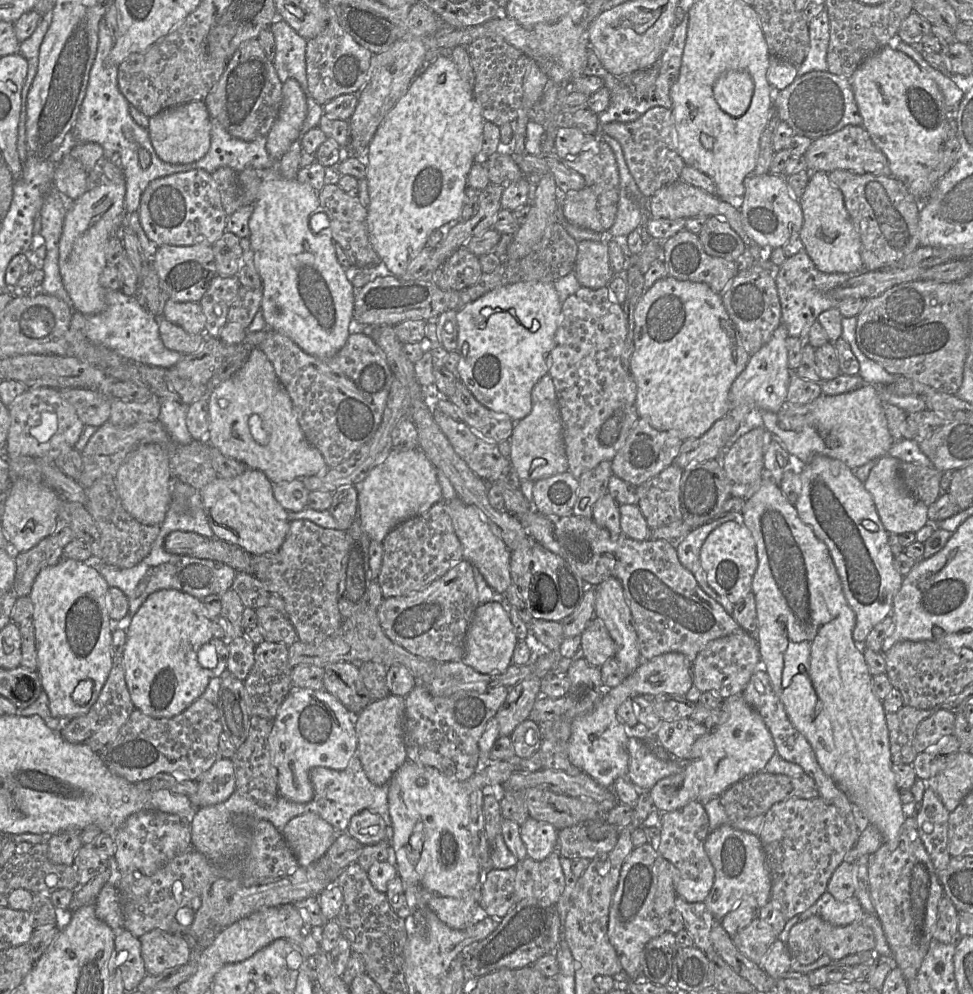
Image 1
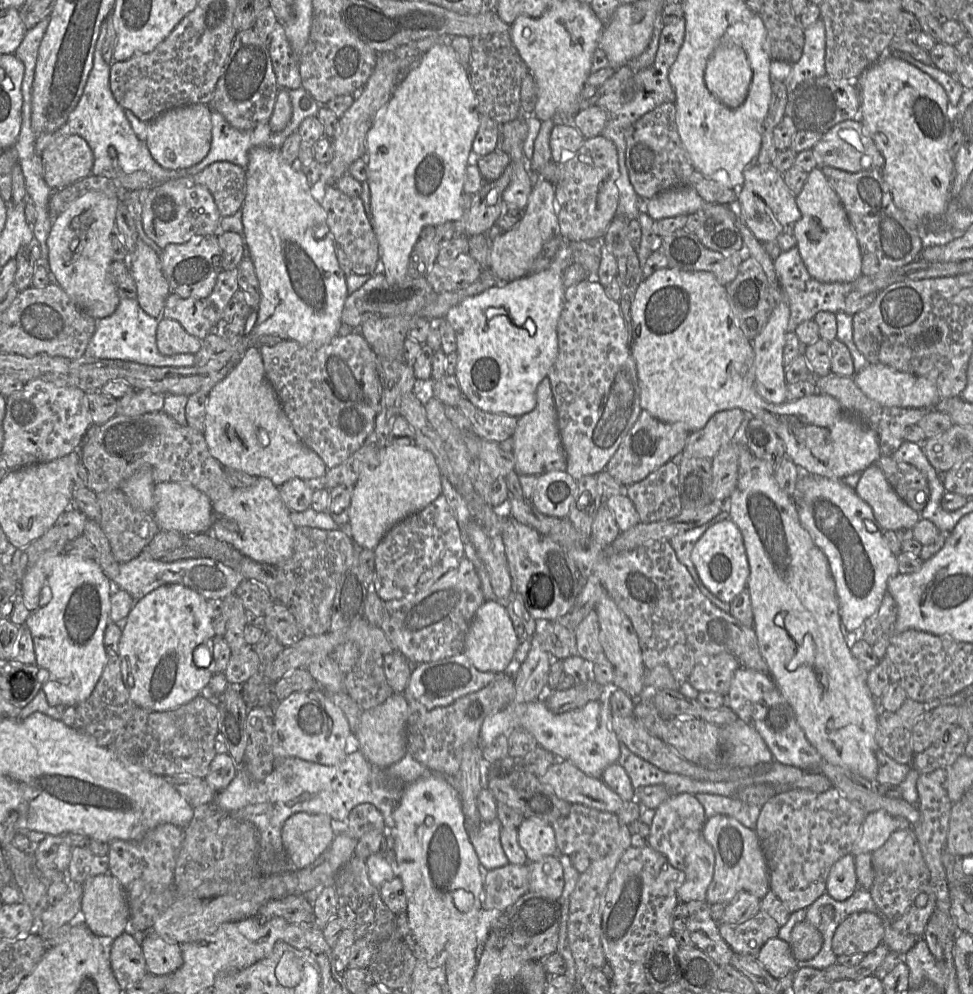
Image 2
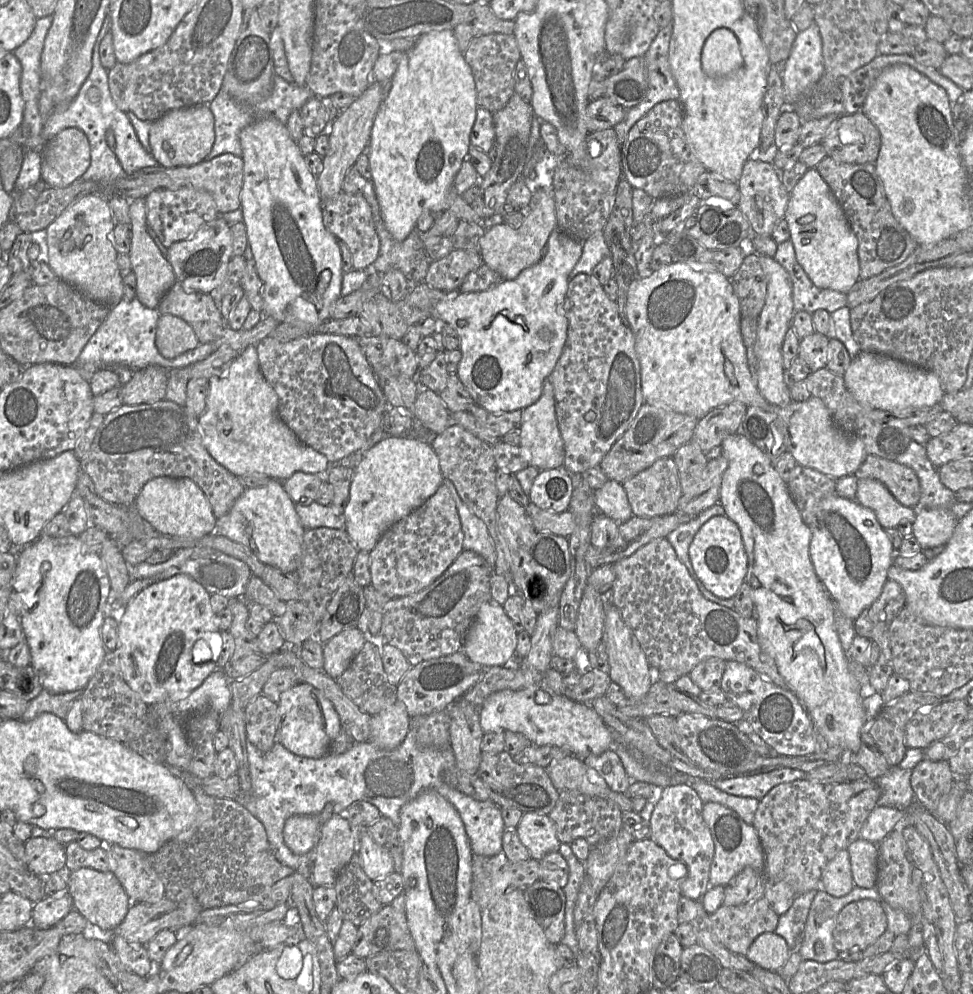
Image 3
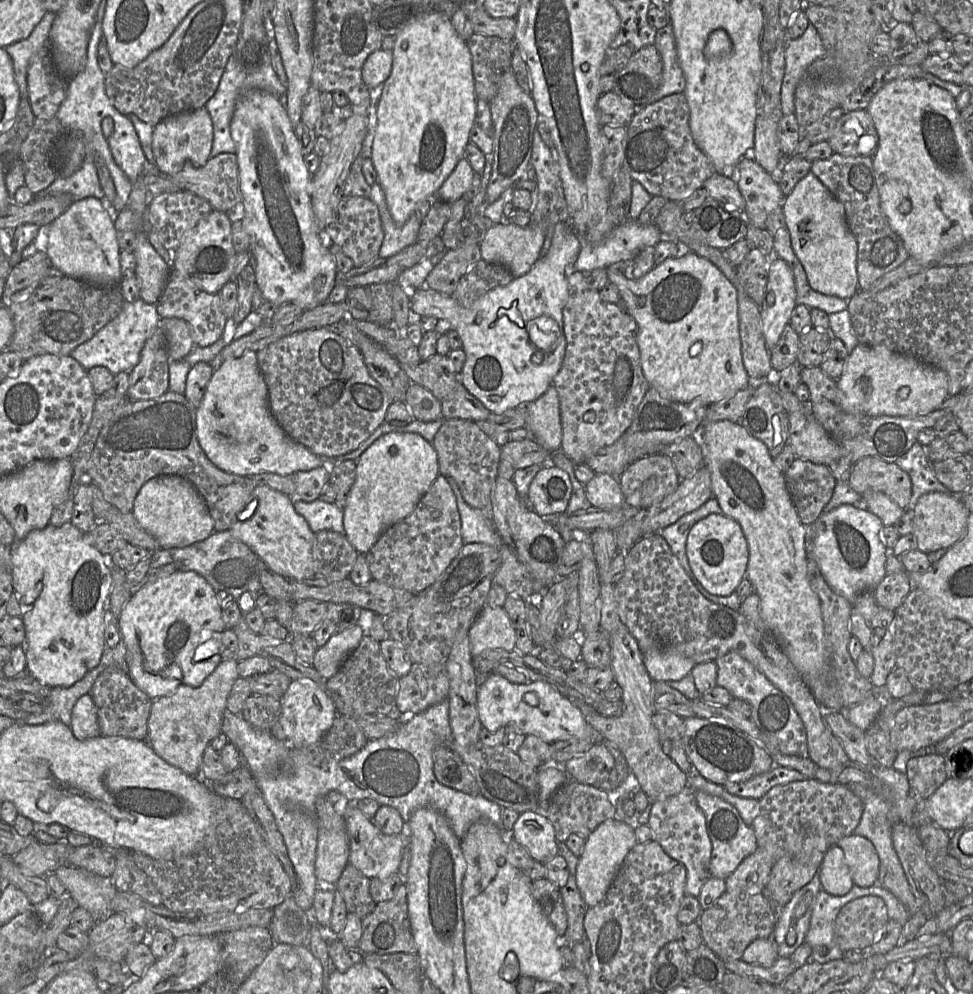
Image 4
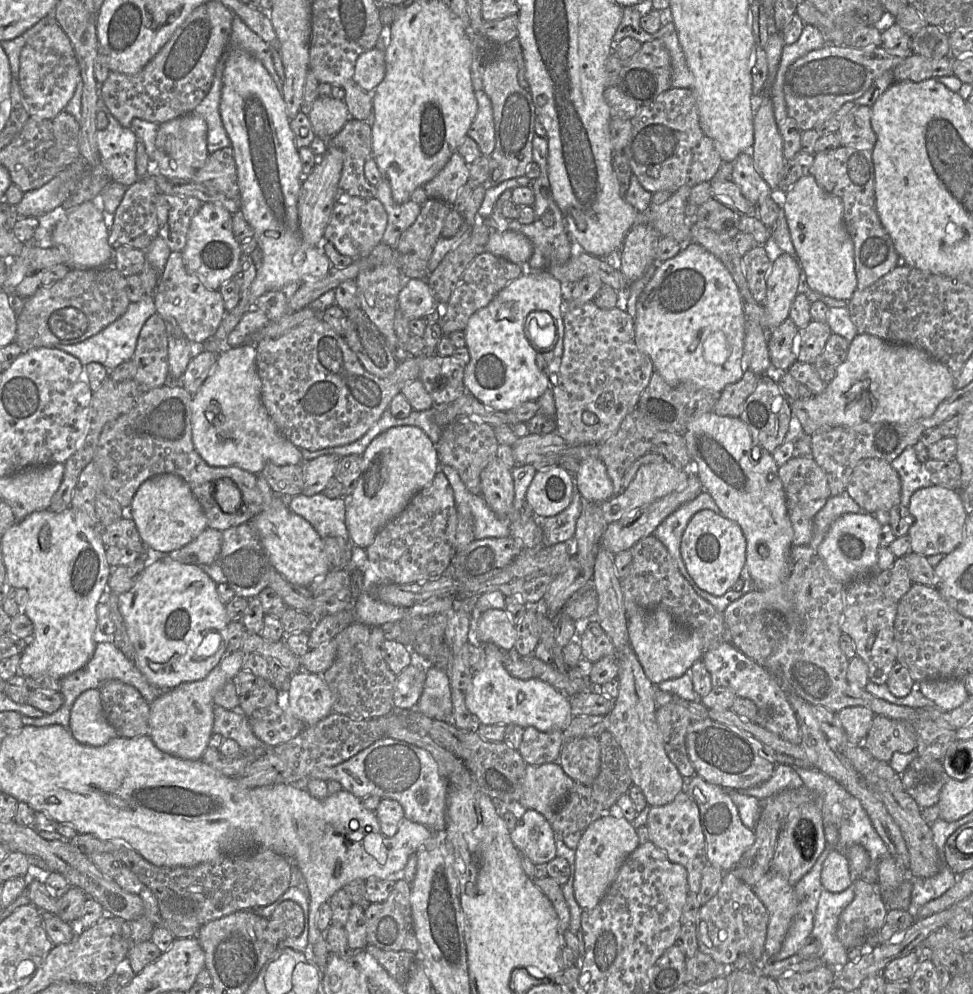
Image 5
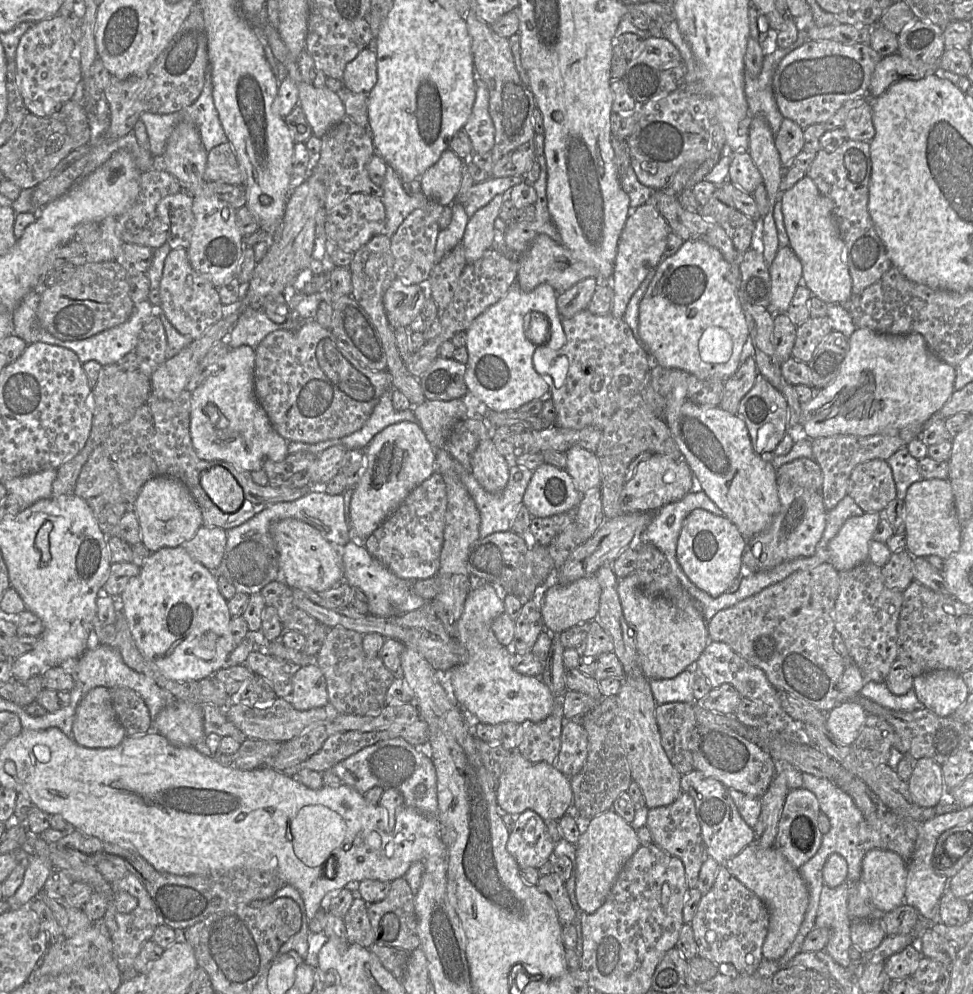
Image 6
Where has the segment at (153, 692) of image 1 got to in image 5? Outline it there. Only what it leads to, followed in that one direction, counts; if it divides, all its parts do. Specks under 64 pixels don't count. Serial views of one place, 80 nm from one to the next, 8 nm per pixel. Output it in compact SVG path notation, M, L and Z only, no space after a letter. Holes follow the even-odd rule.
M167 554L150 562L136 584L119 595L119 606L135 649L134 663L149 683L161 691L204 679L227 654L224 632L230 621L226 604L218 595L217 583L199 565L181 563Z

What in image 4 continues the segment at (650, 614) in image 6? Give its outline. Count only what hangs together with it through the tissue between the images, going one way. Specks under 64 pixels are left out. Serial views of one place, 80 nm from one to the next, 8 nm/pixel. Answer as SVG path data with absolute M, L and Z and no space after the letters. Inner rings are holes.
M660 642L642 651L642 657L653 682L681 680L689 675L696 665L677 650L664 646Z

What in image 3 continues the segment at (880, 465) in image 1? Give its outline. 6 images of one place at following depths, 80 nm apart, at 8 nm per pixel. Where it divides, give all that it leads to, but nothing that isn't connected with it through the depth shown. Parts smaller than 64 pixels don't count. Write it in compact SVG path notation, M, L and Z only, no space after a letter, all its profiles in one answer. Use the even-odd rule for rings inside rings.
M858 479L856 501L864 507L871 509L875 513L878 522L884 529L896 528L900 523L913 523L916 517L913 508L900 504L886 488L886 486L875 479Z

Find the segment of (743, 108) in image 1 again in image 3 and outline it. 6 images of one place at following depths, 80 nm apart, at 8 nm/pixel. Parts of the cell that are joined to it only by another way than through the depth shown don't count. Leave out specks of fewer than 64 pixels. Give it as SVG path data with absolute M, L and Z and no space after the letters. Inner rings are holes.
M717 28L708 36L701 54L702 69L707 76L717 78L732 74L743 62L738 39L731 30Z

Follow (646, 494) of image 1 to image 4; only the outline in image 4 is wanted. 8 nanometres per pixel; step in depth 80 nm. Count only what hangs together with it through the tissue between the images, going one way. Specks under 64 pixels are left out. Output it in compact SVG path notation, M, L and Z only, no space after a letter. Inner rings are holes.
M653 454L636 460L619 477L625 504L631 508L647 509L673 493L680 483L672 461L663 454ZM655 478L656 488L649 494L641 493L644 481Z

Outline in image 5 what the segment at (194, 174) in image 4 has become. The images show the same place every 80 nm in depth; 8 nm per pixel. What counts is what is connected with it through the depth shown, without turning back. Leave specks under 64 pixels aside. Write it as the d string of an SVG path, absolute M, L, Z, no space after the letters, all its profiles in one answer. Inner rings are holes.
M232 146L210 154L205 165L195 173L192 180L214 188L229 198L238 199L238 177Z

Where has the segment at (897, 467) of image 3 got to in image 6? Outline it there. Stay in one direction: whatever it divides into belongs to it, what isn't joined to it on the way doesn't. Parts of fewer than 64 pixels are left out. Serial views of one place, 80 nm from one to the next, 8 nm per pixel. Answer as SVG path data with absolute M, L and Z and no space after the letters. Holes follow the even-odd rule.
M872 459L858 464L851 472L847 493L864 512L884 514L887 505L896 499L896 486L892 469L886 460Z

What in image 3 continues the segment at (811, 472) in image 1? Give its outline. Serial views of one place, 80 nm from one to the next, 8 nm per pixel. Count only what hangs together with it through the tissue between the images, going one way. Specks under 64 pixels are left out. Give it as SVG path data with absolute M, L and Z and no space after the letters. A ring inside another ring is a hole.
M836 493L819 503L809 528L810 557L814 570L837 610L854 621L881 594L888 580L887 571L894 564L896 551L871 509ZM866 520L872 525L866 526Z

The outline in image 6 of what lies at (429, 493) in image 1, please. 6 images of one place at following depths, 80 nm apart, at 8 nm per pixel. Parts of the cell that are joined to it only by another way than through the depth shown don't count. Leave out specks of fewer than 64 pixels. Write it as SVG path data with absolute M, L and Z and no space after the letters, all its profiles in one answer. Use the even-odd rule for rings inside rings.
M402 421L379 432L365 449L364 471L350 501L351 539L365 541L405 500L410 492L435 472L436 450L418 423Z

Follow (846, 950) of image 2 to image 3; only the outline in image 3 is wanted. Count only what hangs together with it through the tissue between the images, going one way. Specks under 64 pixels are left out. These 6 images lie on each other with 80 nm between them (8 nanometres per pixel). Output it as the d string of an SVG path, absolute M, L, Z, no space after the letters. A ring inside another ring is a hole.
M863 899L846 905L838 914L833 942L840 952L864 951L887 929L887 917L881 904Z

